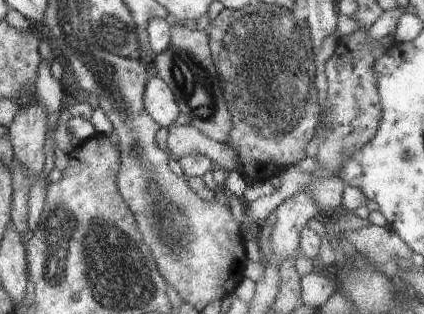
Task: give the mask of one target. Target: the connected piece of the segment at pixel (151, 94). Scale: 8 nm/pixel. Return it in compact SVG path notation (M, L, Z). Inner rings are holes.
M151 73L145 85L144 105L147 113L161 125L161 128L173 126L180 115L169 85L156 73Z

